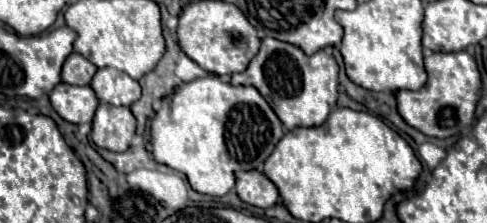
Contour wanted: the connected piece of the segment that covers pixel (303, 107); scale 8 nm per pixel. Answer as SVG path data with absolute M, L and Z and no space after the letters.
M263 38L257 56L249 62L245 72L233 74L231 84L257 88L263 98L267 98L283 126L293 130L299 126L321 126L327 120L337 102L337 72L339 68L335 58L327 56L323 50L307 56L297 46L275 38Z

